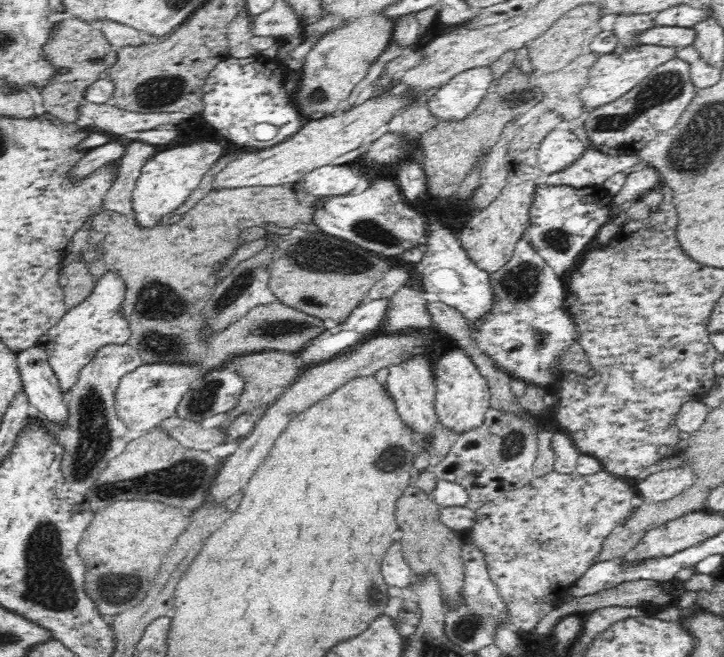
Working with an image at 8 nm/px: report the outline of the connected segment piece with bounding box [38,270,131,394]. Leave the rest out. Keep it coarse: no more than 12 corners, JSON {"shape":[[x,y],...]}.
{"shape":[[106,270],[39,340],[64,394],[127,344],[125,282]]}

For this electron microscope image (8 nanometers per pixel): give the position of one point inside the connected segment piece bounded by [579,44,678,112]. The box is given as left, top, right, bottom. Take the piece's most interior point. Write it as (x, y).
(613, 75)

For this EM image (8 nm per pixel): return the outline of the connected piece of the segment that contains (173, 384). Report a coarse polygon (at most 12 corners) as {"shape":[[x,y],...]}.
{"shape":[[142,363],[115,409],[132,435],[174,414],[203,376],[198,363]]}

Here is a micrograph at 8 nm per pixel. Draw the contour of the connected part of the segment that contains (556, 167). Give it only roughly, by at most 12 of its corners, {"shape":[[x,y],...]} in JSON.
{"shape":[[555,128],[536,146],[539,170],[572,166],[588,146]]}

